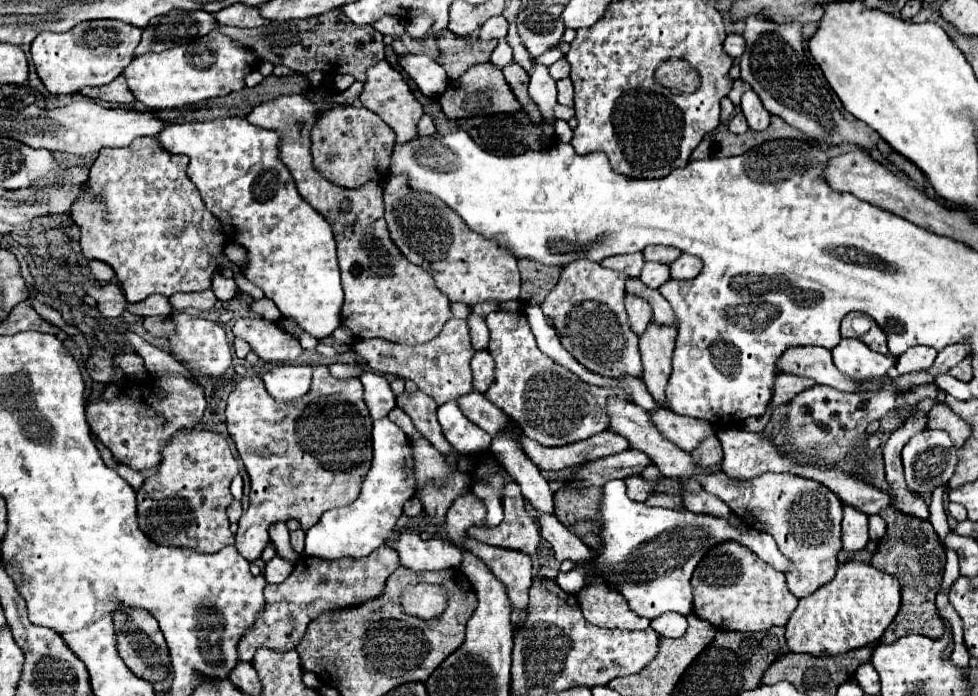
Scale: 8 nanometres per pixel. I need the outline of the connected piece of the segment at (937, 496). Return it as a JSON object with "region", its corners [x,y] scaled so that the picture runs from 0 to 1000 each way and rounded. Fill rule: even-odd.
{"region":[[[958,700],[954,705],[954,720],[950,726],[950,749],[954,754],[954,760],[958,763],[960,774],[962,774],[962,783],[966,783],[966,769],[970,769],[970,754],[968,754],[968,737],[966,737],[966,728],[964,728],[964,705],[966,700]]]}

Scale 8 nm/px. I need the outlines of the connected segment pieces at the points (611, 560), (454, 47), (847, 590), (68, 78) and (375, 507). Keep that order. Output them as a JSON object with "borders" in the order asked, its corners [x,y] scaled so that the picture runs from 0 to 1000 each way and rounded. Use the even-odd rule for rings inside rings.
{"borders":[[[[625,688],[621,694],[615,697],[615,720],[612,720],[612,763],[610,772],[615,777],[615,792],[610,792],[610,800],[606,800],[604,806],[596,806],[596,809],[588,809],[584,820],[577,823],[572,822],[570,839],[580,849],[580,852],[592,852],[604,832],[615,832],[623,846],[631,849],[641,869],[651,881],[657,884],[662,889],[670,889],[682,878],[690,878],[696,884],[704,884],[709,878],[709,858],[707,858],[707,823],[713,815],[713,809],[717,806],[717,800],[733,780],[737,777],[754,777],[758,783],[762,783],[764,789],[768,789],[774,800],[778,800],[782,809],[786,809],[790,818],[805,823],[809,809],[807,803],[803,803],[803,797],[794,789],[794,780],[788,769],[774,763],[774,760],[754,760],[749,754],[745,754],[739,746],[727,743],[727,740],[713,740],[713,737],[704,737],[704,734],[688,734],[688,731],[676,731],[676,728],[662,728],[660,723],[651,723],[647,717],[641,714],[639,708],[639,694],[635,688]]],[[[453,45],[447,53],[447,65],[451,73],[453,99],[457,102],[457,108],[461,114],[467,114],[471,105],[475,105],[482,93],[488,91],[488,88],[484,88],[486,79],[490,79],[490,85],[492,85],[490,91],[500,88],[504,70],[508,68],[508,56],[498,59],[498,70],[496,70],[496,65],[492,65],[488,56],[473,56],[473,53],[463,50],[461,45]],[[480,65],[484,70],[478,70]],[[496,76],[498,76],[498,82],[496,82]]],[[[866,806],[856,812],[854,829],[844,841],[837,843],[833,852],[817,861],[817,872],[811,878],[807,895],[805,895],[805,927],[811,938],[827,938],[827,941],[858,941],[876,930],[882,930],[887,924],[899,921],[903,907],[909,901],[913,886],[917,884],[921,872],[921,849],[917,829],[897,820],[889,809],[880,806]]],[[[85,30],[66,47],[42,47],[32,62],[32,85],[52,136],[79,134],[83,125],[113,119],[134,91],[144,42],[126,30]]],[[[396,599],[381,605],[381,665],[371,691],[369,711],[355,728],[330,737],[330,743],[312,766],[312,797],[334,806],[377,797],[402,766],[404,749],[410,743],[412,726],[422,708],[422,657],[416,625]]]]}

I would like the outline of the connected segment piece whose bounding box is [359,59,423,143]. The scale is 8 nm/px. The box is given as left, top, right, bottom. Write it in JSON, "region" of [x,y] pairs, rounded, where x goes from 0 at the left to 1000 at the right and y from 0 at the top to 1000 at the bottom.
{"region":[[[390,85],[388,91],[383,91],[381,96],[375,99],[375,116],[373,116],[371,134],[367,136],[367,145],[373,157],[388,165],[406,191],[406,205],[420,203],[426,194],[426,174],[433,165],[430,148],[422,139],[422,134],[418,131],[418,122],[412,116],[410,105],[404,102],[394,85]]]}

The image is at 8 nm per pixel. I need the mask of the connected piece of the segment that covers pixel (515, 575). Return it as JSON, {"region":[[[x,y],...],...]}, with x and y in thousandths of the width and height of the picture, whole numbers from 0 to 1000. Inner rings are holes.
{"region":[[[480,774],[478,780],[480,792],[484,792],[492,806],[498,809],[502,823],[516,838],[522,869],[525,869],[525,884],[522,895],[529,901],[535,886],[537,886],[537,869],[539,869],[539,852],[543,843],[543,800],[537,797],[535,792],[525,792],[525,789],[514,789],[514,786],[504,786],[490,780],[486,774]]]}

